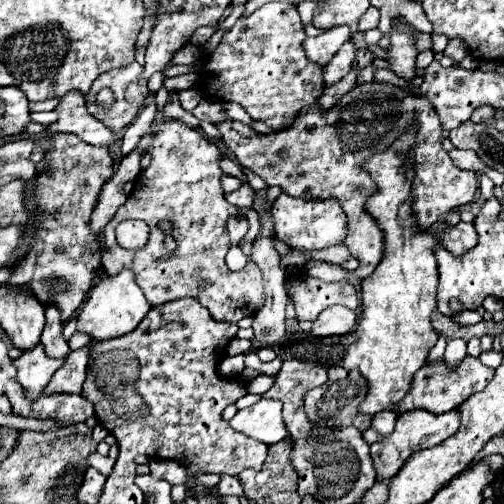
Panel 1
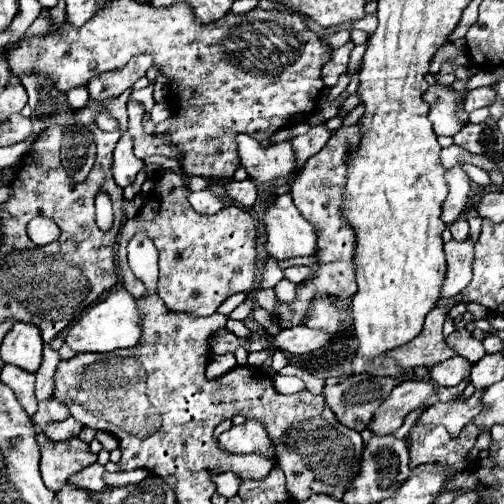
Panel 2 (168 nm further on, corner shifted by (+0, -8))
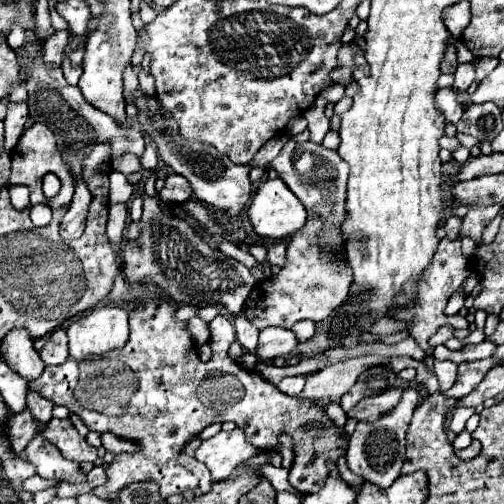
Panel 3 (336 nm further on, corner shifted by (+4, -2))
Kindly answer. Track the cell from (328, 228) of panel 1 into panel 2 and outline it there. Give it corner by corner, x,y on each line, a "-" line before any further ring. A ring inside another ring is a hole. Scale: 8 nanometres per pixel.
289,194
277,196
265,212
265,228
271,258
283,262
295,256
317,254
317,232
313,224
299,214

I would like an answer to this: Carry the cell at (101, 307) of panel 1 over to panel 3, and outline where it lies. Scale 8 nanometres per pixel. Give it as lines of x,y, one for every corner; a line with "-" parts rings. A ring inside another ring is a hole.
101,306
77,316
67,326
69,356
85,360
125,346
129,338
127,310
121,306

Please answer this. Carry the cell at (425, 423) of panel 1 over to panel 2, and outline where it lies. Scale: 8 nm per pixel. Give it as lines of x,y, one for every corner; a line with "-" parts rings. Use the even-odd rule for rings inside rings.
477,390
475,396
467,400
453,400
453,402
435,402
429,406
413,426
445,426
452,437
459,436
461,428
471,422
473,416
479,414
479,396
483,390

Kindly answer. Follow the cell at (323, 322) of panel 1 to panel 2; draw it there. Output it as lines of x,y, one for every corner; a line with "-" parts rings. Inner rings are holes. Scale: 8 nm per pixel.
299,324
299,326
293,326
293,328
281,330
275,336
273,346
277,350
285,350
285,352
291,352
291,354
309,354
317,348
323,348
329,340
331,340
329,332
313,330
305,324

